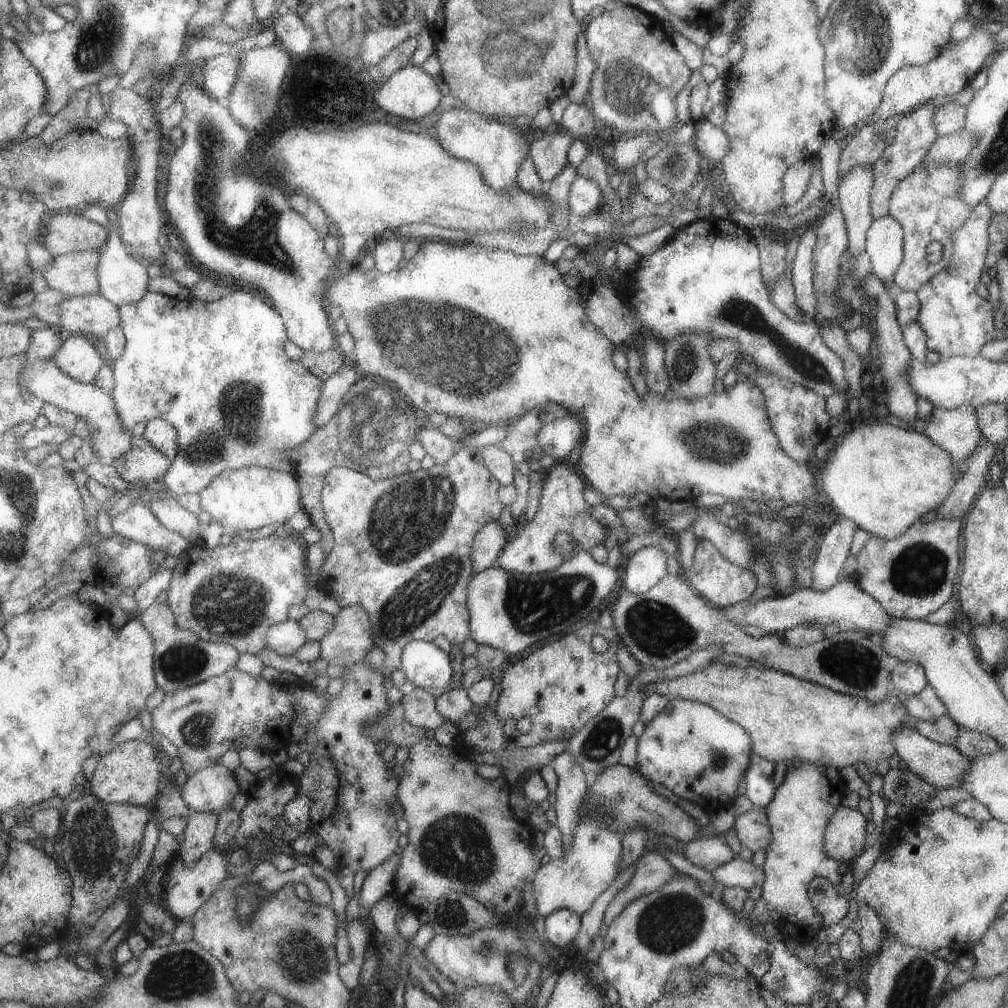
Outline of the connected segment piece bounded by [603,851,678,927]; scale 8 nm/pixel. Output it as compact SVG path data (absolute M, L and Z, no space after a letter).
M643 852L630 882L615 894L614 900L608 903L603 916L604 927L612 922L632 899L658 890L670 882L677 872L661 852Z

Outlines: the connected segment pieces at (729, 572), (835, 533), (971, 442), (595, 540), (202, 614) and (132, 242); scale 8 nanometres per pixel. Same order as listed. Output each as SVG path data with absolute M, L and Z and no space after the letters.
M698 540L692 564L685 570L684 577L699 595L720 609L746 601L758 587L756 575L750 569L732 564L709 540Z
M839 517L820 537L820 546L813 564L811 588L825 591L834 586L842 576L843 565L850 555L853 536L858 530L851 520Z
M962 405L955 409L935 407L932 416L926 420L924 434L943 448L961 472L967 458L983 441L977 421L977 408Z
M555 465L545 473L545 483L541 492L540 505L530 522L521 522L517 535L512 535L498 558L491 564L508 572L533 575L558 568L564 558L554 547L553 540L558 533L567 532L577 548L590 552L594 546L605 541L605 528L590 515L590 505L584 501L586 483L573 467Z
M234 535L229 545L216 548L191 544L188 549L189 562L185 570L177 569L171 574L173 580L168 586L167 601L185 629L197 632L202 639L213 643L226 643L235 646L241 653L260 655L269 646L269 630L278 623L287 621L292 608L304 605L308 598L309 551L301 539L279 538L270 535L250 541Z
M119 85L110 94L110 115L120 124L128 126L128 136L133 142L134 160L138 162L138 178L133 184L132 190L125 196L116 216L116 226L123 233L125 242L130 246L131 253L144 260L148 264L162 264L166 249L164 240L160 238L162 232L163 213L158 198L158 180L160 180L160 154L162 154L162 142L160 137L164 134L159 124L159 111L156 107L156 99L140 96L133 89L125 89Z

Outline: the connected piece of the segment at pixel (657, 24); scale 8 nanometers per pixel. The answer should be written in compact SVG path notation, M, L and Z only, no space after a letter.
M625 4L607 6L602 14L585 23L583 35L588 56L594 66L586 101L590 103L594 118L602 120L606 126L632 135L648 132L662 134L661 130L668 129L677 120L676 95L688 84L693 70L678 54L669 30L664 25L662 20L640 7Z

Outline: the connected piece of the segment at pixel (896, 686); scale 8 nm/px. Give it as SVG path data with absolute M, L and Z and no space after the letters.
M900 661L890 673L894 692L904 695L917 695L928 685L927 676L922 665L912 661Z

